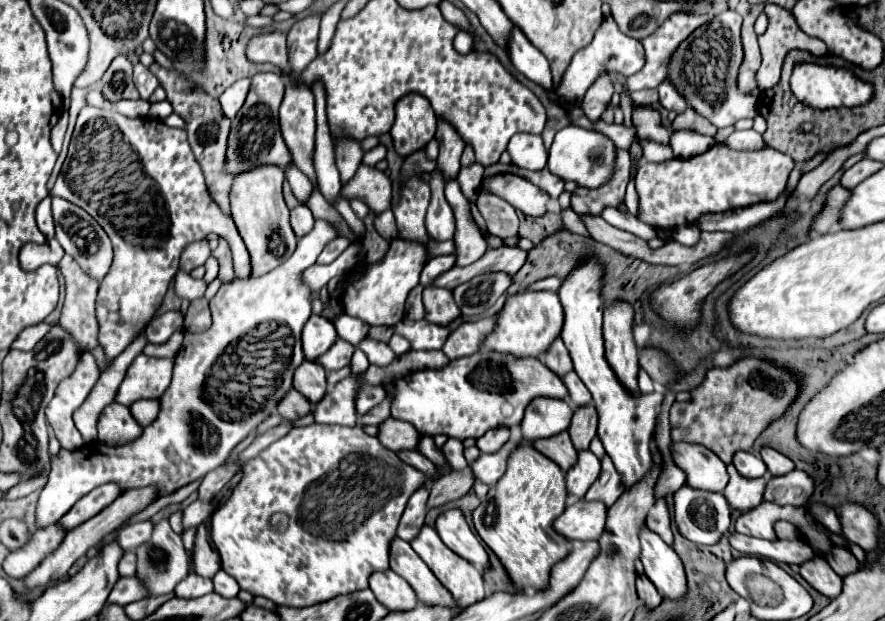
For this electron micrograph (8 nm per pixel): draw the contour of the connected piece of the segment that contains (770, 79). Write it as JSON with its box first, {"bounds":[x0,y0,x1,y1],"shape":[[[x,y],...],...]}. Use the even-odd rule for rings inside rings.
{"bounds":[756,3,828,91],"shape":[[[768,3],[764,13],[768,15],[770,19],[770,25],[766,29],[766,33],[762,37],[758,37],[758,43],[760,43],[760,51],[762,51],[762,65],[756,73],[756,83],[758,83],[758,89],[764,91],[764,89],[770,89],[774,87],[778,81],[780,81],[780,69],[782,69],[782,61],[784,61],[784,55],[790,51],[790,49],[806,49],[810,53],[814,53],[816,57],[824,55],[828,51],[828,47],[824,45],[824,41],[815,37],[808,37],[806,33],[802,33],[802,29],[796,25],[796,21],[786,7],[782,5],[776,5],[776,3]]]}

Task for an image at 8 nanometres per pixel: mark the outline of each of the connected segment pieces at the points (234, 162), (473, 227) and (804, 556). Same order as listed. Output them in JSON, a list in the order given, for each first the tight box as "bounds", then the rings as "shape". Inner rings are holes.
[{"bounds":[228,71,292,175],"shape":[[[268,71],[268,73],[256,73],[256,77],[252,77],[250,93],[240,113],[232,121],[232,131],[228,139],[228,171],[232,175],[262,163],[274,163],[284,169],[286,163],[292,161],[278,127],[278,107],[282,103],[282,97],[284,97],[284,79],[278,73]]]},{"bounds":[446,179,488,267],"shape":[[[448,179],[446,181],[446,199],[450,201],[454,213],[456,213],[456,265],[464,267],[474,263],[476,259],[480,259],[484,255],[484,251],[488,249],[486,239],[482,237],[482,233],[478,231],[478,225],[472,223],[472,215],[470,215],[470,207],[466,197],[462,195],[462,189],[458,185],[456,179]]]},{"bounds":[730,533,814,567],"shape":[[[734,533],[730,535],[730,545],[744,553],[744,555],[756,555],[760,559],[770,559],[776,563],[788,563],[792,567],[802,565],[804,561],[814,557],[814,549],[800,539],[796,541],[764,541],[748,535]]]}]

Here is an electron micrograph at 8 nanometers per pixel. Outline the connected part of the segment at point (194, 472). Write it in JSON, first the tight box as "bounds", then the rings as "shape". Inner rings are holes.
{"bounds":[36,219,338,529],"shape":[[[316,219],[314,229],[298,239],[298,247],[286,263],[278,265],[264,277],[234,279],[230,283],[222,283],[220,291],[210,301],[212,327],[202,333],[188,333],[188,331],[184,333],[182,349],[174,359],[172,381],[158,399],[160,403],[158,417],[144,429],[142,437],[122,447],[108,447],[96,441],[90,445],[82,445],[80,449],[74,451],[60,449],[58,455],[50,455],[52,457],[50,477],[36,503],[38,529],[57,522],[80,497],[84,497],[86,493],[90,493],[100,485],[116,483],[122,491],[154,485],[158,497],[164,497],[188,483],[202,479],[208,471],[224,465],[232,449],[242,439],[246,439],[268,415],[272,415],[280,399],[292,389],[292,375],[296,367],[304,361],[300,333],[312,315],[312,301],[308,299],[310,291],[300,281],[300,273],[316,263],[316,257],[320,255],[324,245],[336,235],[338,229],[334,227],[334,223]]]}

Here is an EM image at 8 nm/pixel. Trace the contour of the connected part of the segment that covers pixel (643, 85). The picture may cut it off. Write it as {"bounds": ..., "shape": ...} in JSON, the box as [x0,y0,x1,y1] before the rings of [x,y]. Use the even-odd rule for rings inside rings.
{"bounds":[622,13,706,91],"shape":[[[674,13],[672,17],[668,17],[668,21],[664,21],[664,25],[656,29],[656,33],[642,41],[644,49],[648,51],[644,69],[622,83],[626,83],[630,91],[656,89],[668,73],[668,61],[672,59],[672,53],[704,21],[706,17],[694,17],[692,13]]]}

